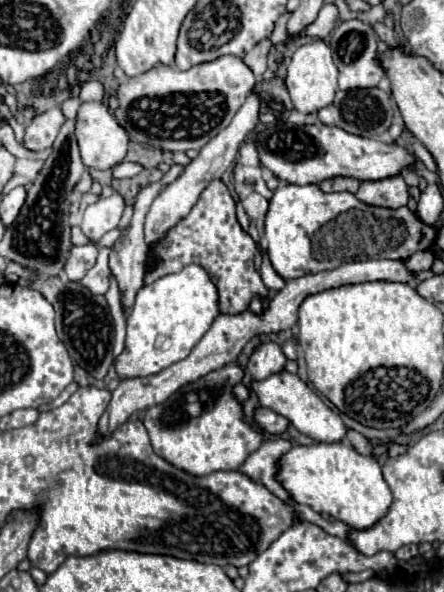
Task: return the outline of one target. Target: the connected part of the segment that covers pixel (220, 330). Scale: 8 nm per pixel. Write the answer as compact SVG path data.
M364 260L364 262L350 262L350 264L342 264L340 268L334 270L326 270L326 272L318 272L318 274L308 274L302 276L298 280L290 280L268 304L266 310L262 310L260 314L254 314L250 310L240 312L240 314L220 314L212 328L204 334L204 338L194 346L194 350L190 352L188 358L160 370L158 374L146 376L146 378L122 378L118 388L112 392L112 400L108 410L104 412L98 430L102 434L110 434L114 428L118 428L120 424L124 424L134 412L138 410L146 410L150 406L162 404L168 396L172 396L178 388L206 376L212 370L218 370L226 364L236 362L238 354L242 352L242 348L248 344L248 340L252 340L254 336L260 334L272 334L272 332L282 332L282 330L290 330L296 322L298 322L298 308L304 302L306 296L310 294L318 294L330 288L338 288L338 286L346 286L346 284L360 284L360 282L372 282L372 280L388 280L388 282L410 282L412 280L412 272L406 270L402 260Z

